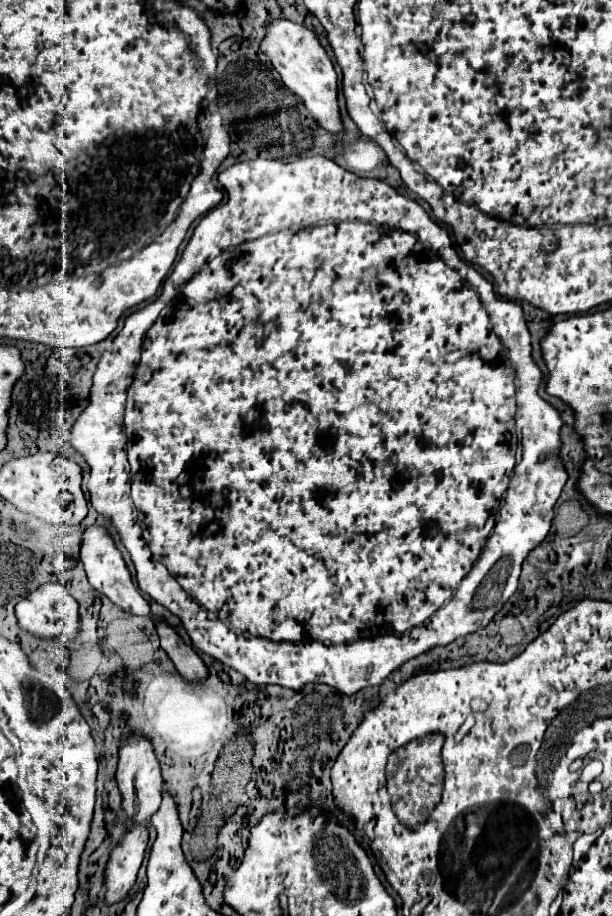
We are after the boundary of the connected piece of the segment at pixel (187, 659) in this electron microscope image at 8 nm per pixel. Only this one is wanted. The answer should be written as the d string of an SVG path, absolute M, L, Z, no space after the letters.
M158 621L156 629L158 629L158 635L160 635L160 645L168 653L168 657L172 659L174 667L178 669L178 673L186 681L192 681L192 683L200 683L202 679L206 679L208 667L198 657L198 653L192 647L188 647L178 637L178 633L172 627L168 627L164 621Z

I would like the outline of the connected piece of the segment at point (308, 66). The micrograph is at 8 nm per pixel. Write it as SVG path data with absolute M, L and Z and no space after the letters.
M276 19L270 23L268 33L260 43L260 49L268 55L268 59L272 61L272 67L280 73L284 85L302 99L306 111L316 119L316 123L328 133L332 133L334 137L342 137L344 123L338 109L336 71L324 47L318 43L316 35L304 25L296 25L288 19Z

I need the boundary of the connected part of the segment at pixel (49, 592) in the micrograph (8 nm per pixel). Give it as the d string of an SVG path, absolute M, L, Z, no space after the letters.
M46 583L38 587L34 593L30 593L26 599L22 599L16 607L16 619L22 631L38 639L54 639L54 637L76 639L80 635L78 601L66 591L62 583Z

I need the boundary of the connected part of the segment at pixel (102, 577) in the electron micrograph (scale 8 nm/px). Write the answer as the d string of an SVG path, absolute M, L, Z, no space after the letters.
M88 527L84 537L82 537L82 555L80 555L86 573L88 573L88 581L90 585L106 595L114 605L118 605L120 609L124 609L130 615L138 615L138 617L150 617L150 603L142 597L142 593L134 587L130 571L126 569L126 563L120 555L120 551L114 547L114 541L110 539L108 531L104 527Z

